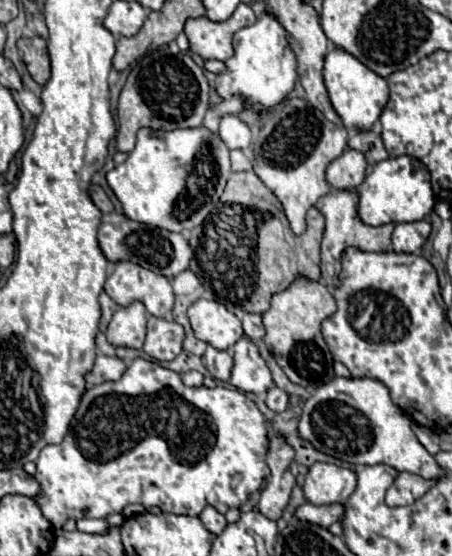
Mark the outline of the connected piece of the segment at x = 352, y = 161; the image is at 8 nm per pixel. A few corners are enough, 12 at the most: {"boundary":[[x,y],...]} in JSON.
{"boundary":[[346,148],[326,170],[338,190],[356,190],[366,176],[362,152]]}

